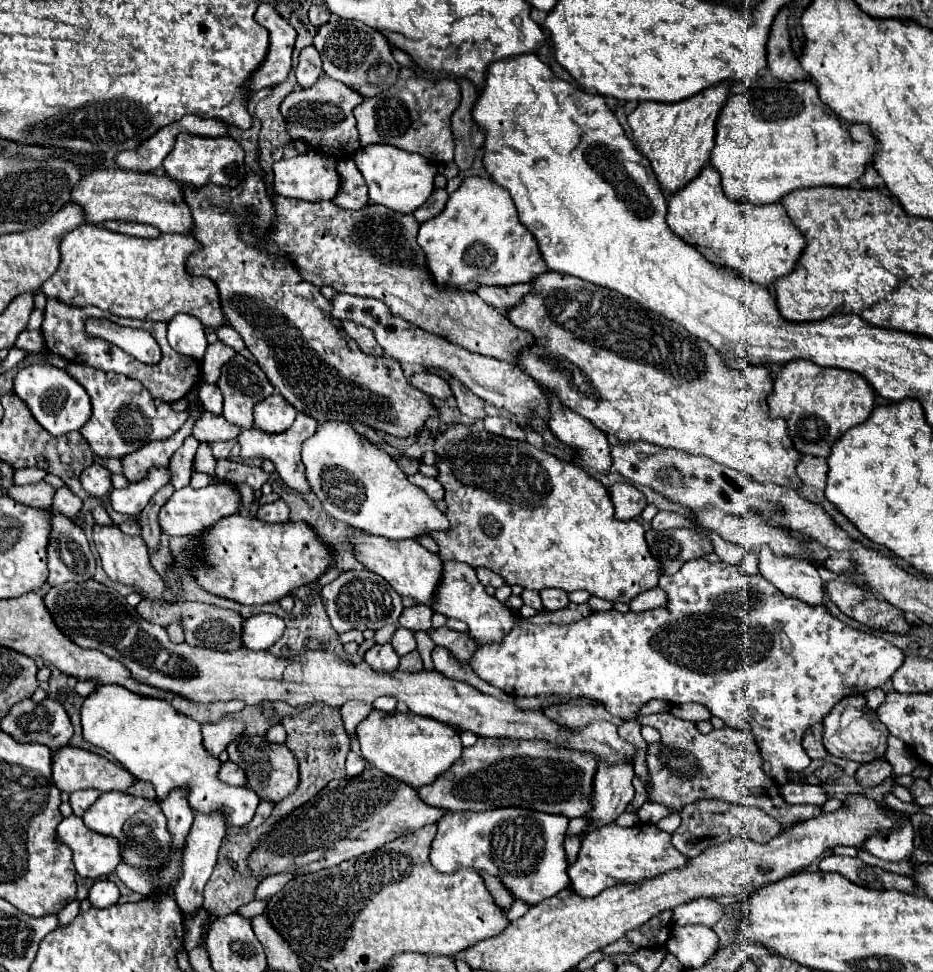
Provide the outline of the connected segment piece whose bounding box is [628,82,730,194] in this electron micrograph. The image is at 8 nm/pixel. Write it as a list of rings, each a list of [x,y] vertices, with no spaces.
[[[720,82],[682,102],[640,102],[628,116],[636,148],[650,160],[650,166],[666,194],[680,190],[702,170],[702,166],[710,162],[716,136],[716,120],[728,94],[730,84]]]

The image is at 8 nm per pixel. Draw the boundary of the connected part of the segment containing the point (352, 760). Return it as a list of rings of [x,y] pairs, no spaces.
[[[350,752],[346,760],[346,776],[358,776],[358,772],[364,772],[364,760],[356,752]]]

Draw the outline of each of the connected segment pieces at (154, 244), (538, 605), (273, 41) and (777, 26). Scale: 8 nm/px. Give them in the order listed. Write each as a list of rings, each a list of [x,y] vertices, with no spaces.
[[[82,224],[80,228],[72,230],[62,240],[62,262],[56,274],[46,280],[38,290],[44,292],[48,298],[56,298],[68,306],[98,306],[102,310],[108,310],[116,316],[124,318],[140,318],[140,320],[162,320],[168,322],[176,314],[184,312],[190,316],[196,316],[204,328],[218,330],[222,326],[228,326],[228,320],[222,312],[218,288],[210,278],[206,276],[192,276],[186,270],[186,260],[198,252],[200,244],[192,236],[180,236],[180,234],[162,234],[154,240],[146,238],[132,238],[124,234],[108,232],[102,226],[90,226]]]
[[[524,590],[524,592],[522,592],[522,600],[524,600],[524,604],[536,608],[538,612],[544,610],[544,608],[542,608],[542,600],[540,600],[538,592],[534,592],[534,590]]]
[[[260,4],[254,18],[260,26],[268,28],[270,50],[264,58],[264,64],[258,66],[256,72],[252,72],[246,82],[248,96],[252,96],[262,88],[272,88],[276,84],[282,84],[288,78],[288,72],[292,68],[290,56],[296,40],[296,30],[270,4]]]
[[[784,6],[774,18],[766,44],[766,60],[768,60],[768,70],[774,78],[784,82],[794,82],[808,78],[808,74],[800,68],[798,58],[794,58],[790,50],[790,36],[786,22],[788,22],[788,6]]]

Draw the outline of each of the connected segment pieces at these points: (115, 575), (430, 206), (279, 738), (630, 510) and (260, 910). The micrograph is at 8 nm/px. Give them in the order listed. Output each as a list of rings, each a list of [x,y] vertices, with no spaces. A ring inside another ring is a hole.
[[[96,524],[94,526],[94,544],[96,544],[96,550],[100,554],[104,572],[108,574],[110,580],[132,586],[134,592],[138,592],[144,600],[154,600],[154,602],[164,600],[166,586],[164,586],[160,574],[152,568],[148,546],[146,546],[146,542],[142,538],[122,534],[118,530],[118,526],[100,526],[100,524]]]
[[[434,190],[430,200],[426,200],[426,204],[422,204],[422,208],[418,208],[414,212],[414,218],[418,222],[426,222],[430,218],[434,218],[436,214],[440,214],[446,206],[446,200],[448,200],[448,192],[446,190]]]
[[[278,724],[272,727],[266,734],[266,739],[273,743],[284,744],[286,742],[287,733],[285,728]]]
[[[620,482],[610,486],[610,496],[614,500],[616,518],[618,520],[632,520],[638,518],[640,512],[646,508],[646,496],[632,484]]]
[[[262,900],[262,902],[250,902],[250,904],[244,904],[244,908],[238,908],[236,914],[240,914],[240,916],[252,920],[254,916],[264,914],[264,908],[266,908],[266,906],[264,906],[264,900]]]

